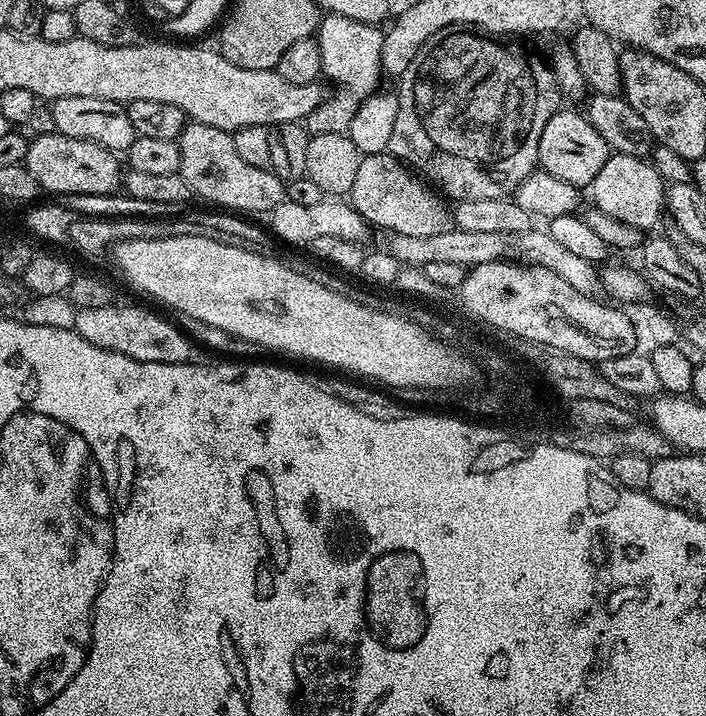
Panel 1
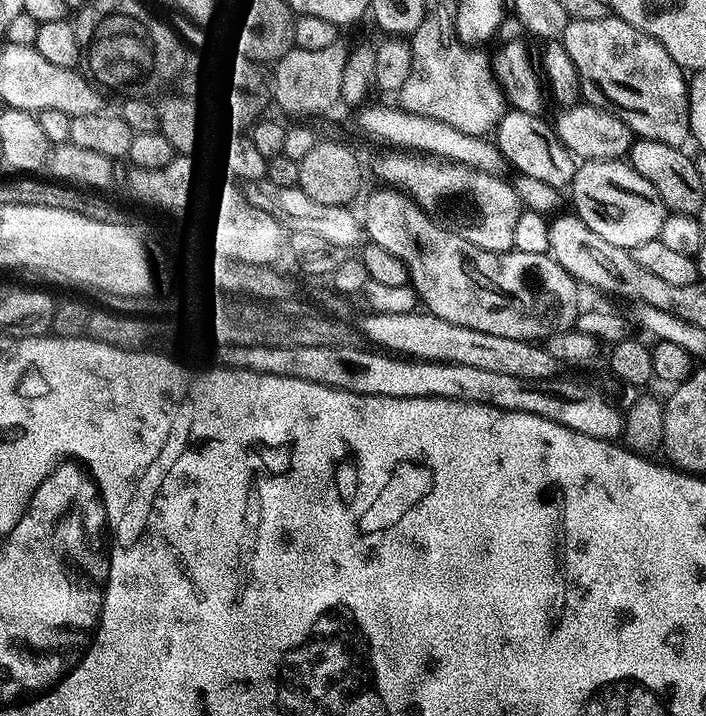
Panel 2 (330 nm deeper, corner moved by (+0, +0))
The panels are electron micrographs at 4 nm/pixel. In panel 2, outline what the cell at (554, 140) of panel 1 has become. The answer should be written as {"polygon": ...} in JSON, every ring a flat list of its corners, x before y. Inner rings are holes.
{"polygon":[[517,110,505,111,504,117,496,125,494,143,500,149,505,161,514,166,513,169,522,175,538,178,559,190,571,185,576,176,578,160,570,149,556,136,555,127,543,120,543,115,520,112]]}

